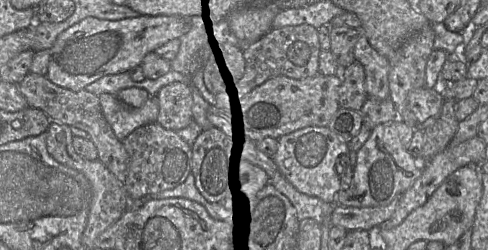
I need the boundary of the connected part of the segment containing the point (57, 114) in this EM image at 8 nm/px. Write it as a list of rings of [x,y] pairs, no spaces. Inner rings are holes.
[[[28,73],[19,83],[18,89],[27,100],[28,106],[43,111],[52,122],[77,127],[89,135],[89,139],[98,151],[101,161],[116,178],[125,183],[128,165],[128,153],[123,141],[119,140],[105,119],[99,97],[86,89],[72,91],[52,83],[46,75]]]

